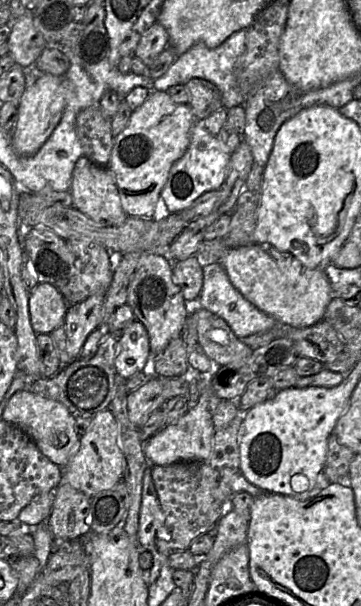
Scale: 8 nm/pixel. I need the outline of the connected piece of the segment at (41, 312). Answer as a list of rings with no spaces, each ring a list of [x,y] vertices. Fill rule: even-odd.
[[[39,283],[29,297],[29,312],[34,331],[51,334],[65,321],[68,303],[60,291],[48,283]]]

